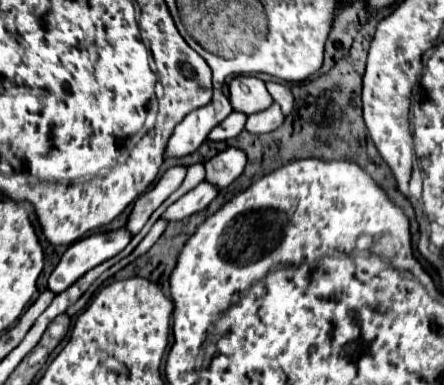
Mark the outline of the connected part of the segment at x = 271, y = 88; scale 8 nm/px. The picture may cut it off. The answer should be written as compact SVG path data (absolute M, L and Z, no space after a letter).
M268 82L266 84L270 96L274 98L274 102L278 102L282 106L282 114L288 116L292 112L292 106L294 106L294 98L292 98L292 92L286 84L280 84L280 82Z

